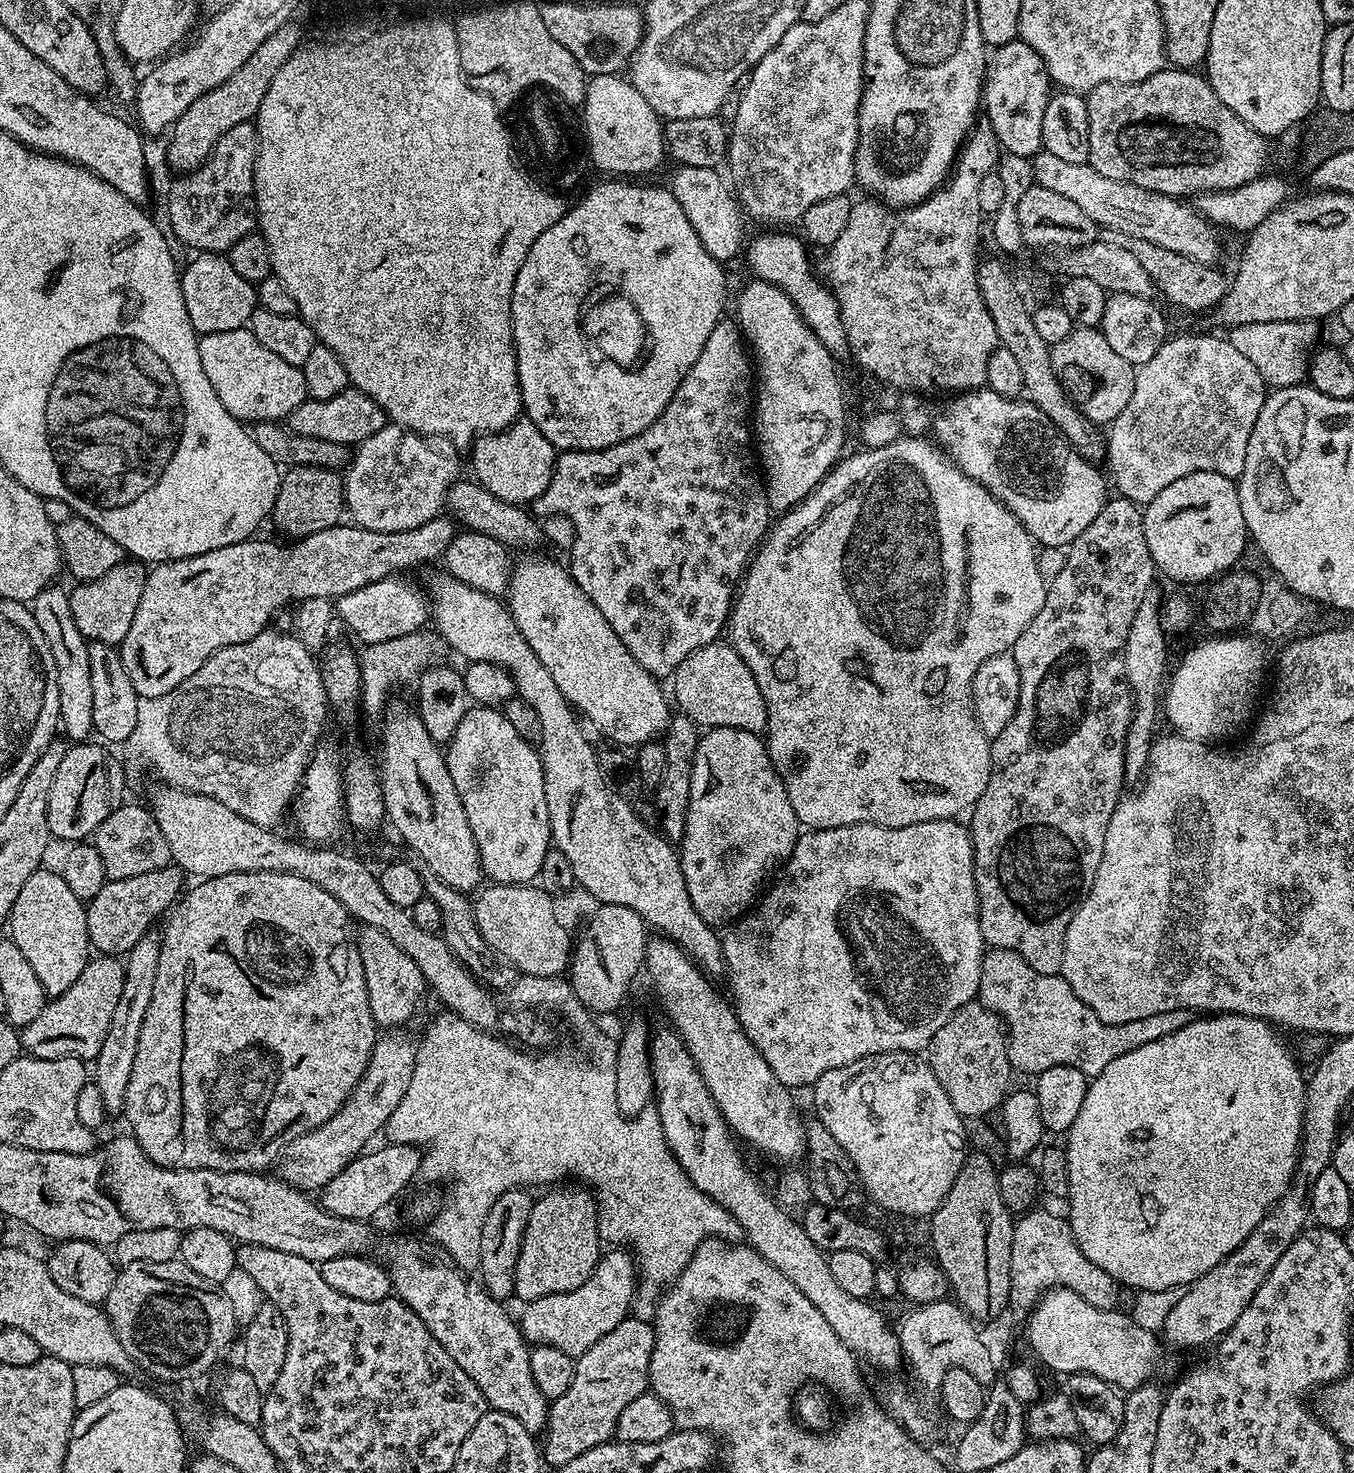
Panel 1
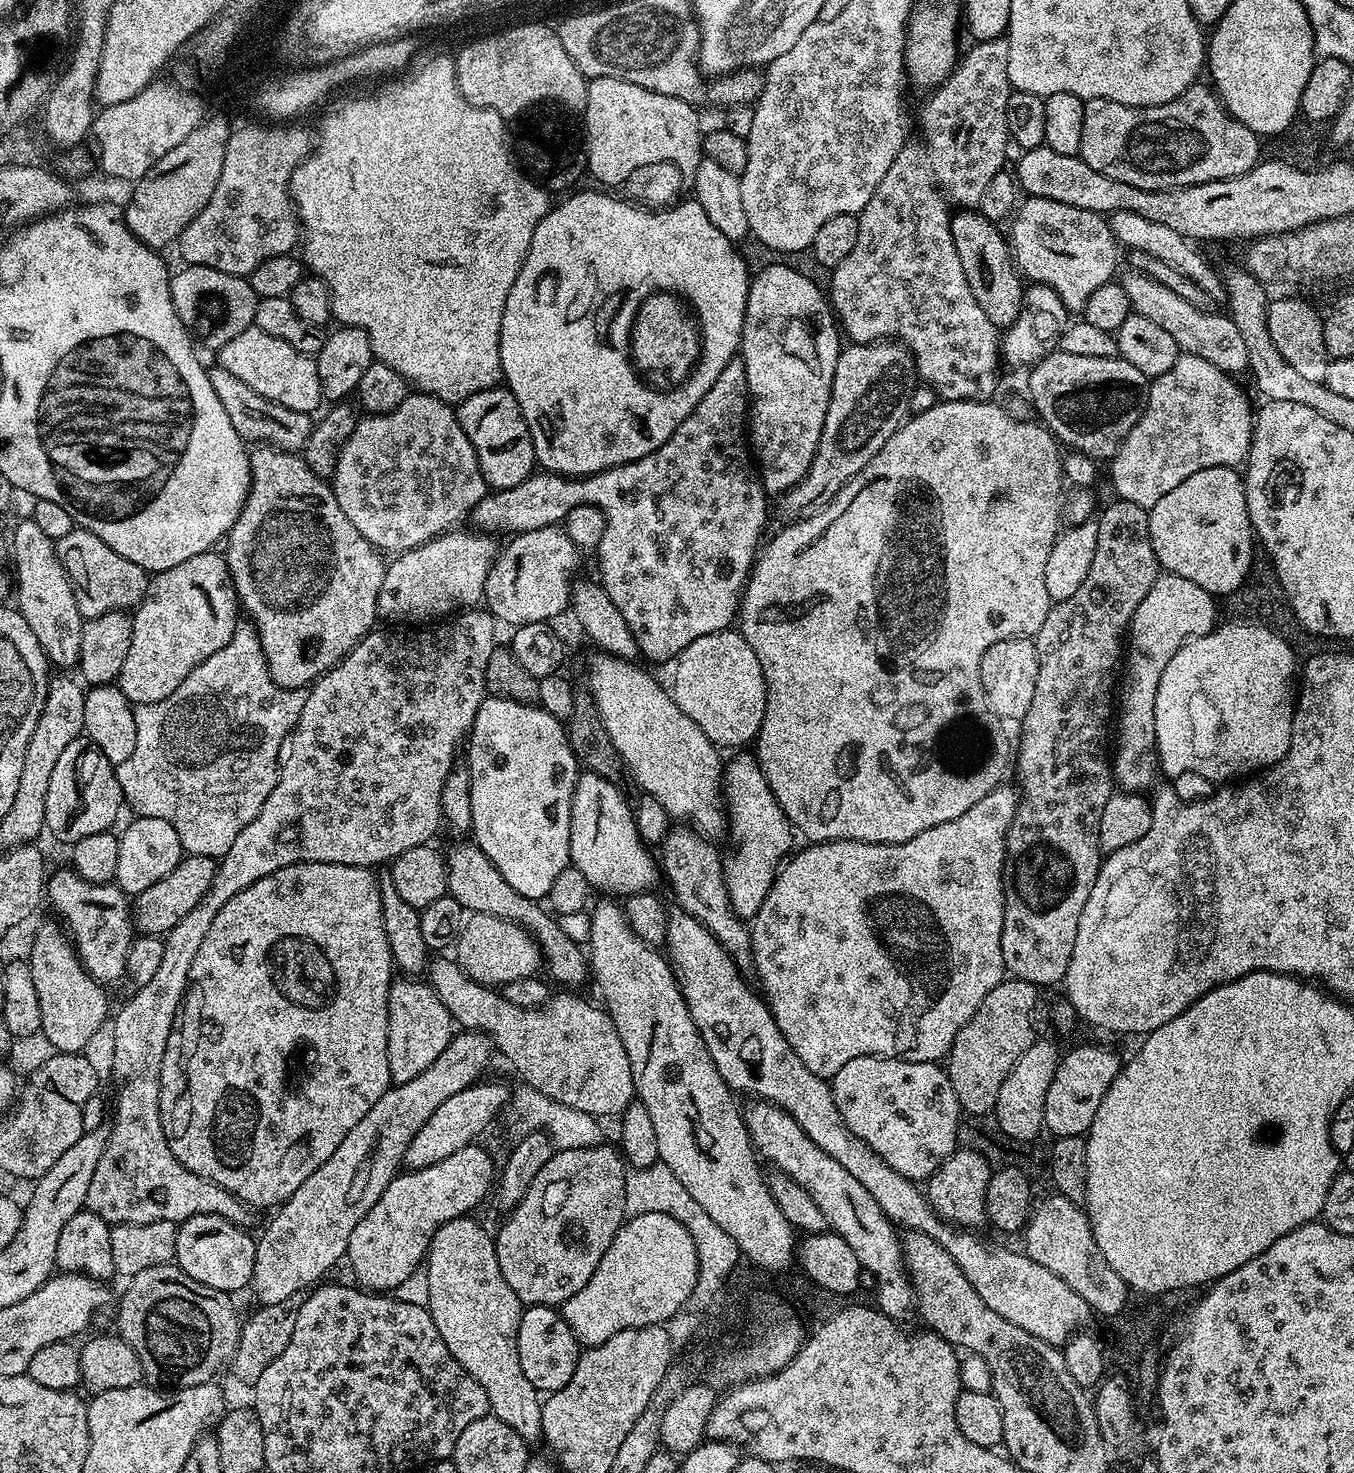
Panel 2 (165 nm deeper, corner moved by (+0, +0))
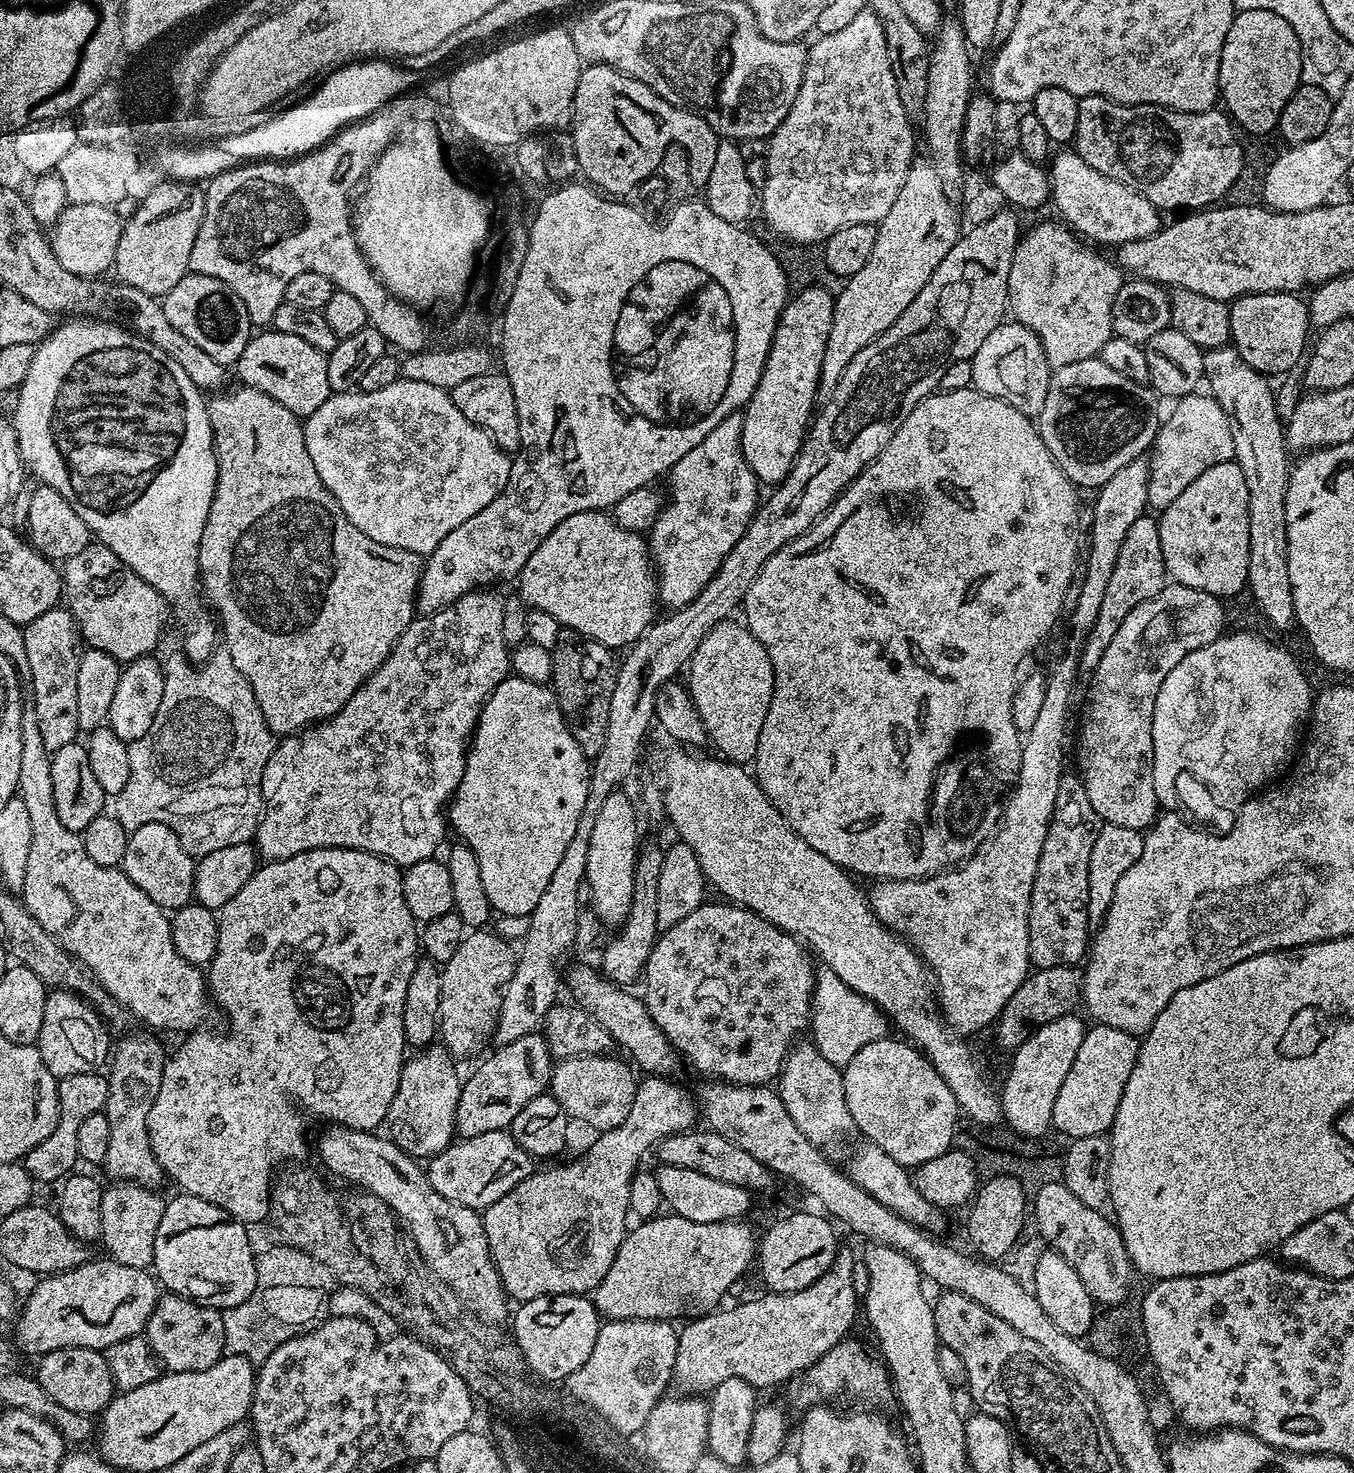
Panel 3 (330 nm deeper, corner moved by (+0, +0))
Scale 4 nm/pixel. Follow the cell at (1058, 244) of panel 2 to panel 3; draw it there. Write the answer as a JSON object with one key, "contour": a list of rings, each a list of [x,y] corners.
{"contour":[[[1055,219],[1044,220],[1041,224],[1036,224],[1032,229],[1025,231],[1020,237],[1019,244],[1016,245],[1012,261],[1010,262],[1010,278],[1008,279],[1008,308],[1014,315],[1015,323],[1025,324],[1030,330],[1034,330],[1034,334],[1042,342],[1044,353],[1048,359],[1049,365],[1053,369],[1062,366],[1070,366],[1070,362],[1082,362],[1083,360],[1091,360],[1099,357],[1102,346],[1106,346],[1106,342],[1112,336],[1112,307],[1114,306],[1114,298],[1118,294],[1118,290],[1125,282],[1126,276],[1115,259],[1103,256],[1103,251],[1097,250],[1091,243],[1085,242],[1077,233],[1073,232],[1067,224],[1057,222]]]}

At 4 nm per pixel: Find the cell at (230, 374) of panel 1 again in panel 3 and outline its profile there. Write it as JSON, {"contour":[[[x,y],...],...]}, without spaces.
{"contour":[[[260,330],[249,340],[246,350],[242,350],[234,371],[240,375],[239,383],[243,387],[258,390],[274,398],[274,402],[282,402],[282,406],[296,416],[307,418],[333,395],[330,378],[326,378],[327,365],[327,355],[302,342],[302,338],[275,330]]]}

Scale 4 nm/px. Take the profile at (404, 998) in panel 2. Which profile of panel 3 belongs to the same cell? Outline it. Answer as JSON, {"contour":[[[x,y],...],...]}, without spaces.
{"contour":[[[443,1046],[425,1047],[415,1054],[417,1056],[409,1055],[405,1059],[398,1094],[394,1094],[394,1102],[390,1102],[386,1128],[389,1128],[390,1139],[409,1156],[431,1158],[446,1150],[456,1136],[462,1072],[460,1076],[457,1061]]]}

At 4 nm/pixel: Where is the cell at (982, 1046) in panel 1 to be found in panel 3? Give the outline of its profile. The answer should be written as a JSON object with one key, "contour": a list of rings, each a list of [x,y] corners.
{"contour":[[[1054,966],[1053,968],[1035,969],[1018,990],[1014,990],[1014,998],[1006,1002],[1000,1019],[994,1025],[996,1040],[1004,1048],[1015,1050],[1020,1047],[1032,1033],[1037,1032],[1046,1022],[1054,1022],[1054,1018],[1071,1016],[1082,1004],[1084,994],[1084,977],[1076,966]]]}

